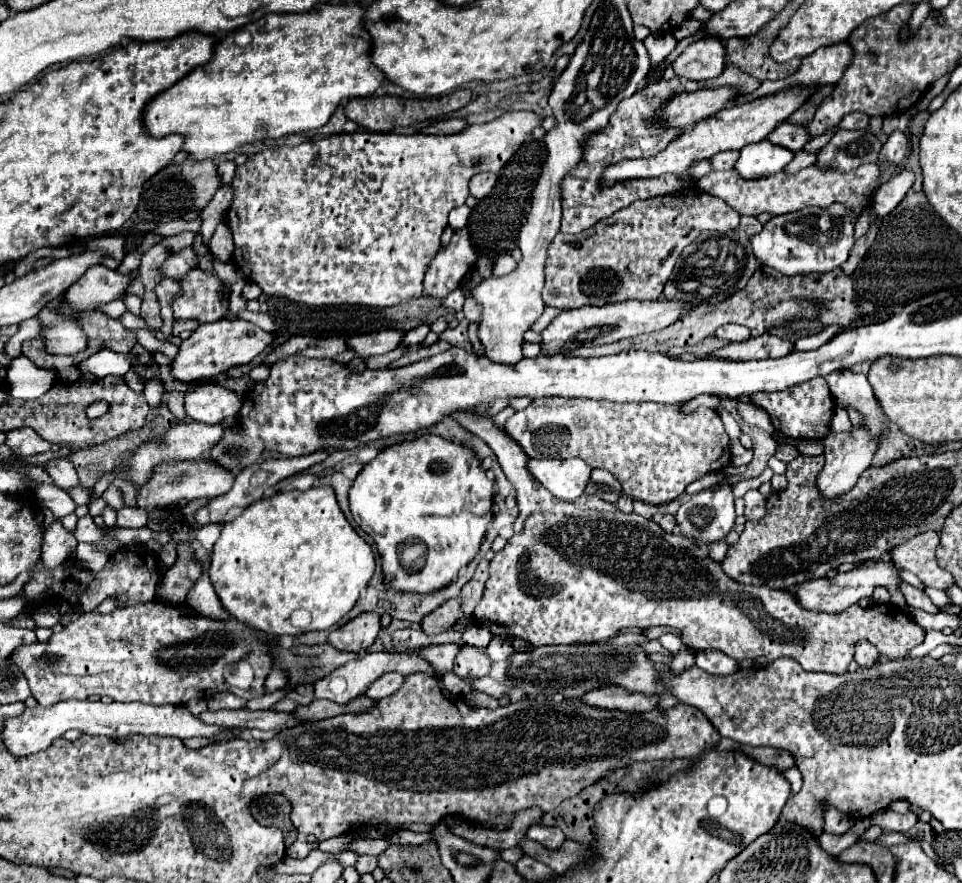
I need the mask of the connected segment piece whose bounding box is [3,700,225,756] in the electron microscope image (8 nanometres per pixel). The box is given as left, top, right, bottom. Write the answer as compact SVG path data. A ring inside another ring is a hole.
M65 700L65 702L57 702L51 708L43 708L43 706L27 708L23 716L5 720L3 742L13 756L27 756L27 754L45 750L55 738L63 736L63 732L71 728L81 730L83 734L109 736L109 738L125 738L129 734L157 734L157 736L177 736L181 740L193 738L193 736L211 738L217 732L225 730L217 726L205 726L199 718L191 716L185 706L153 706L153 704L141 704L141 702L103 704L103 702L89 702L89 700L83 700L83 702Z

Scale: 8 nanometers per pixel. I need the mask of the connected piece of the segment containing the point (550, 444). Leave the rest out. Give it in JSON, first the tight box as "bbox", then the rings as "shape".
{"bbox":[505,398,731,504],"shape":[[[543,398],[543,400],[533,400],[525,410],[515,412],[513,418],[507,420],[505,430],[507,434],[525,450],[525,454],[529,458],[537,458],[537,460],[549,460],[549,458],[581,458],[585,460],[591,468],[603,468],[609,470],[621,484],[625,494],[629,494],[635,500],[641,502],[649,502],[649,504],[667,504],[671,500],[675,500],[677,496],[681,496],[685,492],[685,488],[699,480],[701,476],[721,470],[723,466],[727,466],[731,462],[731,454],[729,454],[729,436],[723,428],[723,422],[719,418],[719,414],[711,408],[699,406],[695,412],[683,412],[681,408],[685,406],[685,402],[681,402],[681,406],[661,406],[657,402],[605,402],[605,400],[589,400],[589,398]]]}

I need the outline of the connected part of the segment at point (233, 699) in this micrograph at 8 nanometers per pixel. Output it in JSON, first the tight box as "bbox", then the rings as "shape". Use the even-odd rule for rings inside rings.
{"bbox":[207,692,245,710],"shape":[[[228,692],[216,693],[207,700],[207,706],[210,710],[240,709],[245,707],[245,704],[245,700]]]}

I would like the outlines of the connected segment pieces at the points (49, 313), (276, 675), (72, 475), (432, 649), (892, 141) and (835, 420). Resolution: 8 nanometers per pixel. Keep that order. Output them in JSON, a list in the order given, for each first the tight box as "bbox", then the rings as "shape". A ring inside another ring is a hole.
[{"bbox":[37,266,135,356],"shape":[[[93,266],[93,268],[89,268],[89,272],[85,272],[73,286],[69,286],[69,290],[65,290],[61,308],[57,308],[57,310],[43,308],[37,314],[39,324],[43,326],[43,346],[45,346],[45,350],[49,354],[53,354],[53,356],[67,356],[67,354],[83,352],[87,348],[89,338],[81,330],[79,316],[83,312],[99,310],[99,306],[123,298],[127,294],[127,288],[133,282],[135,282],[135,276],[131,272],[129,274],[121,274],[121,272],[113,272],[113,270],[105,268],[105,266]]]},{"bbox":[265,668,287,694],"shape":[[[273,668],[271,672],[269,672],[269,676],[267,676],[267,680],[265,680],[265,684],[267,684],[267,694],[271,694],[273,690],[277,690],[277,688],[283,688],[285,684],[287,684],[287,672],[283,670],[283,668]]]},{"bbox":[47,458,77,490],"shape":[[[59,458],[59,460],[51,460],[47,462],[47,474],[51,476],[53,484],[63,488],[63,490],[71,490],[77,486],[77,472],[73,468],[71,462]]]},{"bbox":[415,643,459,672],"shape":[[[457,643],[439,644],[439,646],[431,644],[431,646],[419,648],[415,654],[419,658],[423,658],[425,662],[429,662],[431,668],[437,668],[441,672],[449,672],[451,666],[454,665],[459,648]]]},{"bbox":[879,130,909,164],"shape":[[[893,130],[887,138],[887,142],[883,144],[881,148],[881,156],[879,156],[879,164],[887,158],[889,162],[893,164],[903,164],[905,160],[905,154],[907,154],[907,148],[909,148],[909,140],[905,136],[905,132],[901,130]]]},{"bbox":[831,408,851,432],"shape":[[[835,408],[835,414],[831,418],[831,430],[833,432],[849,432],[849,428],[851,428],[851,422],[849,422],[847,412],[841,408]]]}]

